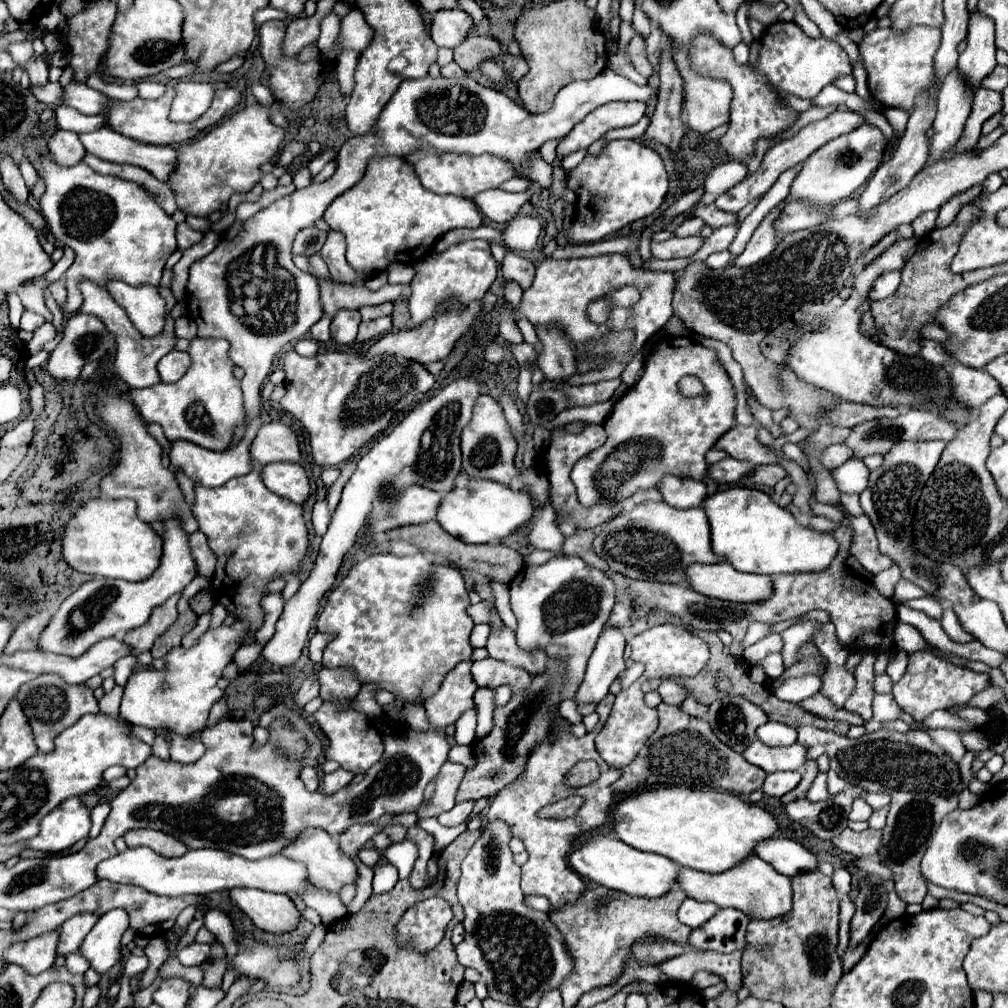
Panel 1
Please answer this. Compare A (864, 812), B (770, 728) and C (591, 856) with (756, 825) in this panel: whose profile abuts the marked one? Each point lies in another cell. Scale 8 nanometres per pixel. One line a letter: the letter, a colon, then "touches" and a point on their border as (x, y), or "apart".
A: apart
B: apart
C: touches (646, 851)

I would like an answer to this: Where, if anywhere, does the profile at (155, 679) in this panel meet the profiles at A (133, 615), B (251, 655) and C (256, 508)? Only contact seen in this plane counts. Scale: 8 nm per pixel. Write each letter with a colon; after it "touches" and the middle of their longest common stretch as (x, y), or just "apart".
A: apart
B: touches (236, 651)
C: touches (247, 630)

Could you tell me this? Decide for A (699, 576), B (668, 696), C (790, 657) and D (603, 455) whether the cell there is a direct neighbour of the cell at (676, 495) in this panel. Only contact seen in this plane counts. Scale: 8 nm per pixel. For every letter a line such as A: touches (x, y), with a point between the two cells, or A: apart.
A: apart
B: apart
C: apart
D: touches (680, 477)

